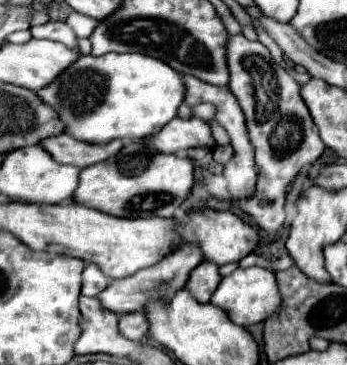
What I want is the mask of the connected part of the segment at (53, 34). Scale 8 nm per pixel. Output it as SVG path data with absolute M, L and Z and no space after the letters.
M46 22L42 26L34 26L32 28L34 38L48 38L48 40L56 40L62 42L64 46L68 46L70 50L78 50L78 36L74 34L74 30L66 24L66 22Z

